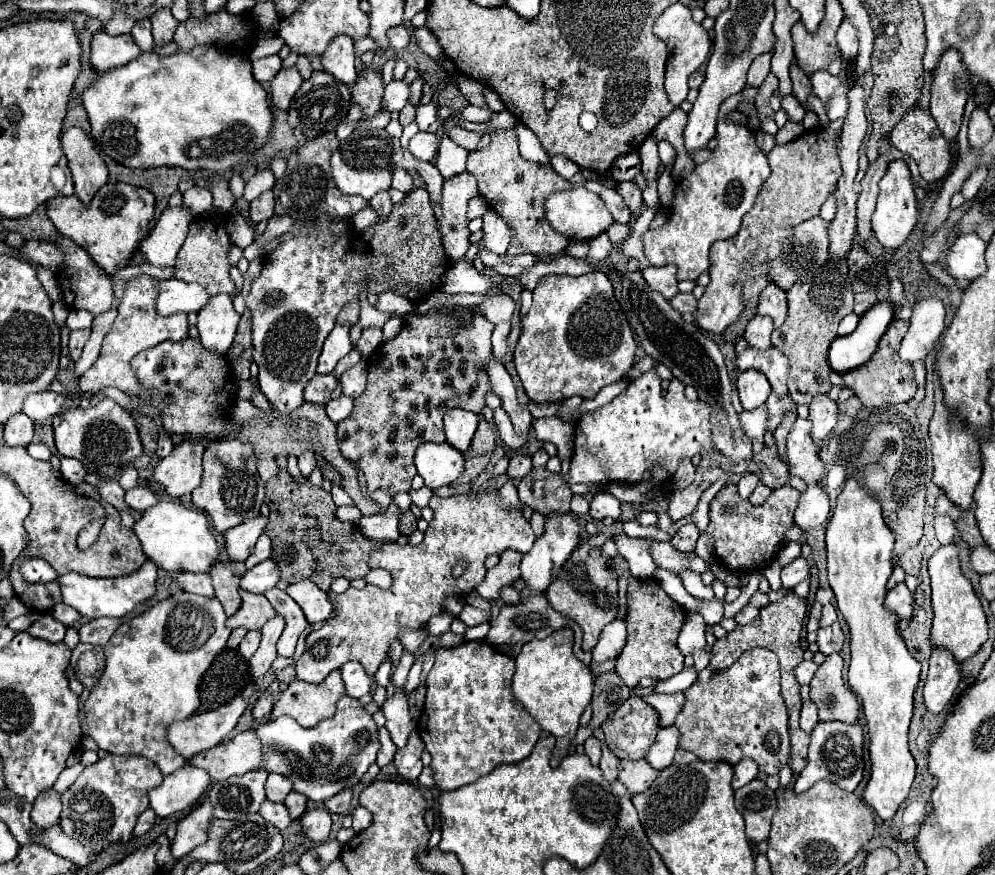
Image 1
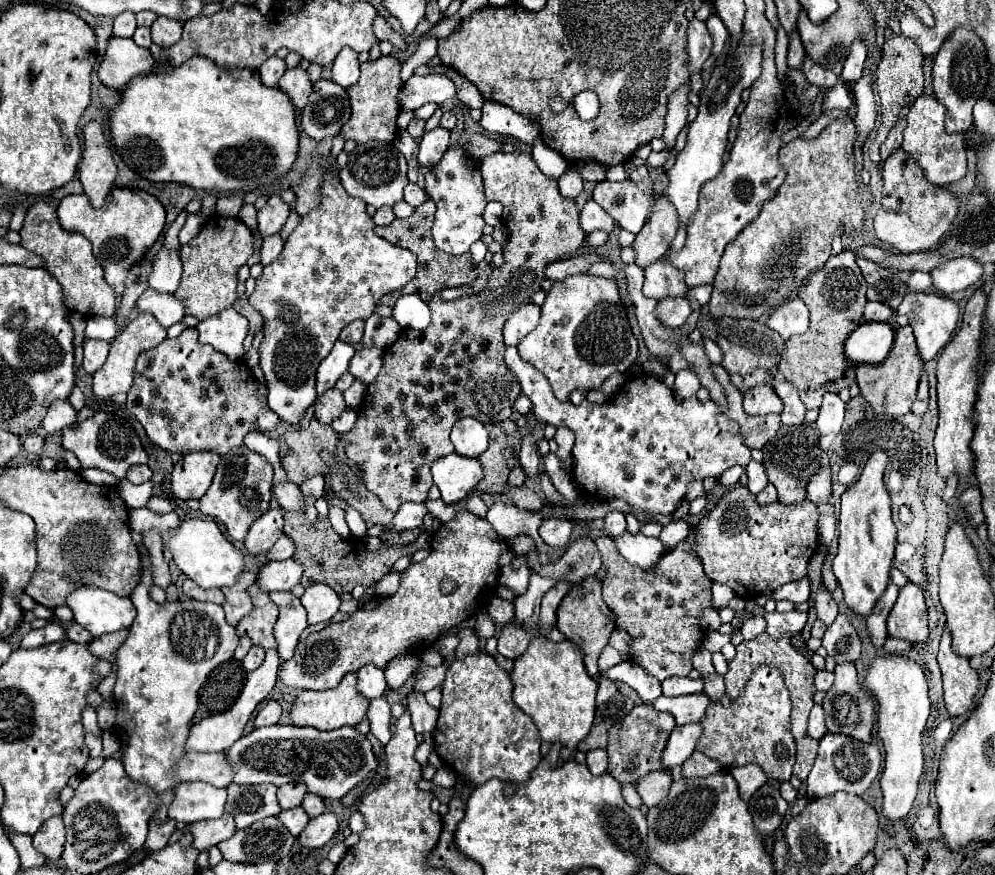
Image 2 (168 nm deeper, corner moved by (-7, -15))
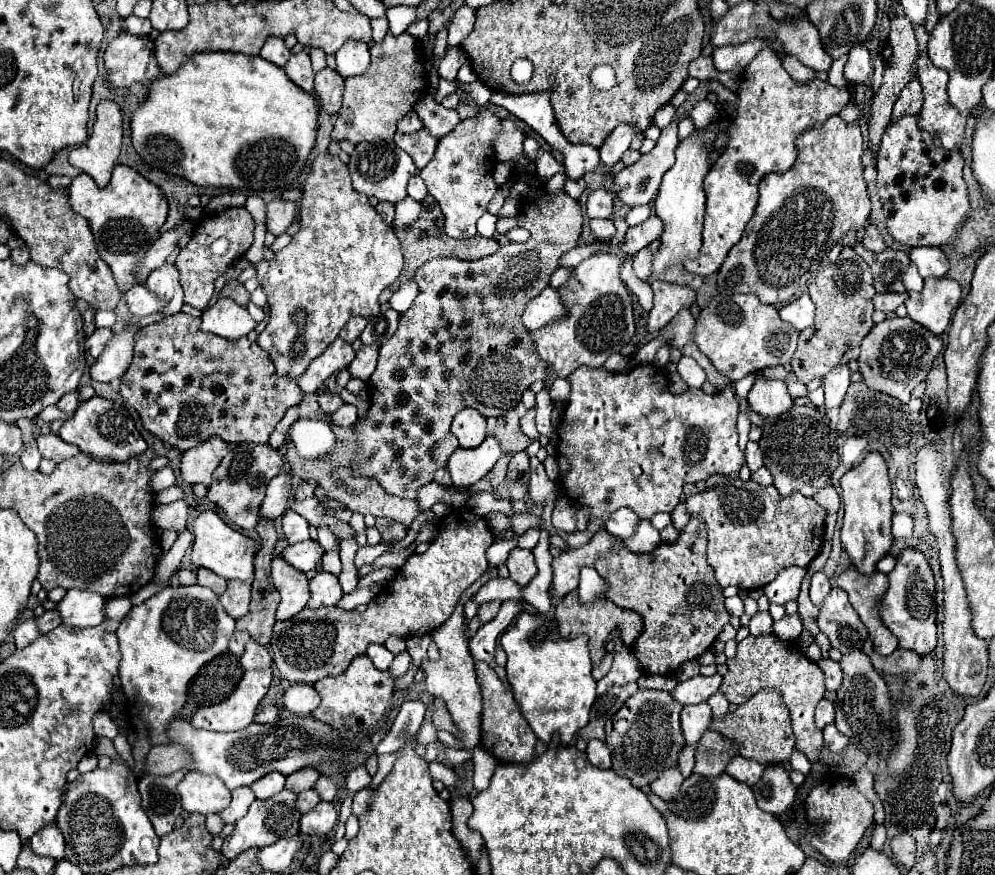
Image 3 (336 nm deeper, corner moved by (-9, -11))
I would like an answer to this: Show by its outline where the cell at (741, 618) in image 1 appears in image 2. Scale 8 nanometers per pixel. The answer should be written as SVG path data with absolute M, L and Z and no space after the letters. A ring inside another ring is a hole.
M752 615L748 621L742 623L740 633L744 635L746 641L750 641L750 639L758 637L760 633L764 633L764 629L766 629L766 619L762 615Z

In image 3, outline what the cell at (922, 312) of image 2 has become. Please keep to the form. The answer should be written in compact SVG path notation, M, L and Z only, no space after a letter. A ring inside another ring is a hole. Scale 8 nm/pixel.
M924 279L920 293L908 293L908 317L934 335L942 335L960 305L960 285L952 279Z

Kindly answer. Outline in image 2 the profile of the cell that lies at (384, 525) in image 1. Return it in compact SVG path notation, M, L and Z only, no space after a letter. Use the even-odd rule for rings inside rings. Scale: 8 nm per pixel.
M404 503L394 517L394 529L404 531L404 529L420 527L424 515L426 515L426 505L424 503Z

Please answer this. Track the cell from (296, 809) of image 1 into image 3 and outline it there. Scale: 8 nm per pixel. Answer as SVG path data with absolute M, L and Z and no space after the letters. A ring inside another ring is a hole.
M320 777L318 779L318 783L314 785L314 791L320 795L320 799L322 801L332 801L334 799L334 795L336 795L336 785L334 785L334 781L330 779L330 777Z

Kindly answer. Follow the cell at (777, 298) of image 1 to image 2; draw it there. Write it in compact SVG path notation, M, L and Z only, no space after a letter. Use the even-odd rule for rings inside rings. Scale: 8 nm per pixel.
M790 299L774 309L768 319L768 327L780 333L782 339L808 331L808 307L802 299Z

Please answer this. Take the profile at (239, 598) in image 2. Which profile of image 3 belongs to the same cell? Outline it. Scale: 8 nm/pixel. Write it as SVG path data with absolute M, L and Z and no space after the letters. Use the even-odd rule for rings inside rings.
M228 581L228 589L220 597L220 603L232 619L240 619L248 613L250 587L252 587L252 581Z

